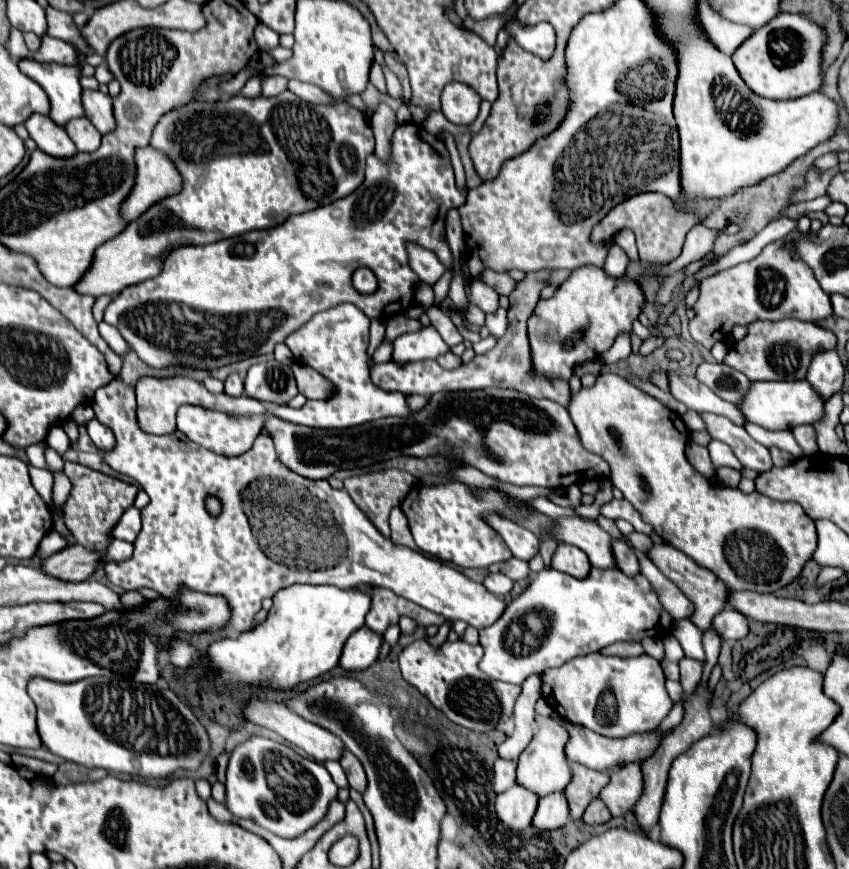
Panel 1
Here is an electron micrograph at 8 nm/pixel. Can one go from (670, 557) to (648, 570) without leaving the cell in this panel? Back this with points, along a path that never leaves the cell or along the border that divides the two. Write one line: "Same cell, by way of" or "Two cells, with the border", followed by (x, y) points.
Two cells, with the border (648, 555), (652, 563), (657, 566), (658, 571), (661, 571), (662, 575), (666, 576), (666, 579), (672, 580), (685, 595)

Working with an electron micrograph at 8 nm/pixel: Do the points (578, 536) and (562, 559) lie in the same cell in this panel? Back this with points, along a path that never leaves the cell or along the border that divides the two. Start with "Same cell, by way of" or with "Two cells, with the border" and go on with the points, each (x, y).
Two cells, with the border (561, 542), (573, 545), (577, 548), (581, 548), (581, 550), (585, 552), (585, 554), (589, 557), (592, 566)

